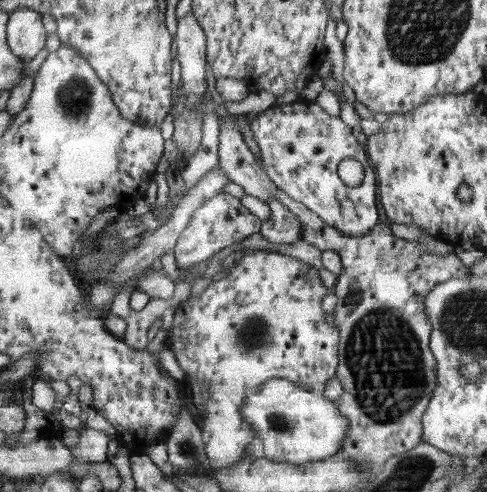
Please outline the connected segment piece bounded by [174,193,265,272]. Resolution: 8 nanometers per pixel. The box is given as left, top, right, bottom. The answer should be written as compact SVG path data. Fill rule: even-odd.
M222 193L214 197L194 213L192 220L187 224L187 229L183 231L183 235L177 241L174 252L180 268L190 272L199 270L219 250L223 250L223 248L227 248L231 244L241 243L252 234L261 234L264 221L255 214L251 214L241 204L239 198L228 193Z

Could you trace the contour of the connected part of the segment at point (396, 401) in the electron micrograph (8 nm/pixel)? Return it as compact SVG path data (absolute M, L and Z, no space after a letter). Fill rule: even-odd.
M231 117L220 124L218 153L219 166L223 168L223 173L232 182L243 187L247 195L256 197L267 205L271 204L273 198L285 204L287 210L291 210L301 219L305 242L322 251L338 251L342 256L345 267L332 288L338 298L333 324L340 330L340 365L336 376L344 386L344 396L337 405L341 414L349 419L350 429L343 449L337 455L358 464L368 464L372 472L377 472L388 458L411 450L423 441L422 414L436 386L436 359L428 346L432 324L424 313L425 295L429 295L430 290L438 283L450 278L469 278L470 266L465 266L454 253L437 254L437 250L429 250L429 246L397 238L391 234L389 224L385 221L373 226L371 233L363 238L349 238L337 228L327 226L316 212L293 200L271 181L263 166L259 165L256 154L245 142L240 126Z

